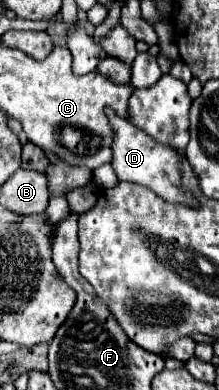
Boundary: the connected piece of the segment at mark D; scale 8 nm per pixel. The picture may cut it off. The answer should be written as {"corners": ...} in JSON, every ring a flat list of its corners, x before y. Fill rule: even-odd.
{"corners":[[106,109,104,113,106,113,112,133,114,133,114,137,112,137,112,169,116,171,118,179,148,187,154,193,158,193,164,201,186,201,188,205,194,205,194,199,190,199,188,195,182,195,182,191,180,191,180,171,176,169,178,151,158,145,150,135,146,135,138,127,130,125,128,119,118,117,112,109]]}

